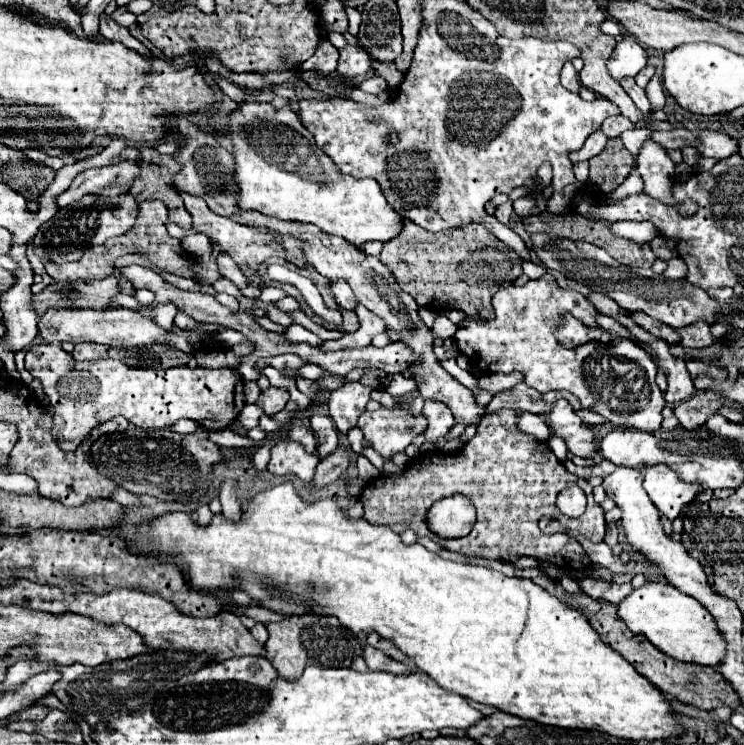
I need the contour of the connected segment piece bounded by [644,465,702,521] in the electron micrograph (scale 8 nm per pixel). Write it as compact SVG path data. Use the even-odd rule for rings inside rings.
M668 465L648 467L644 471L644 489L660 513L670 521L674 521L682 507L694 501L694 497L702 491L698 483L684 483Z

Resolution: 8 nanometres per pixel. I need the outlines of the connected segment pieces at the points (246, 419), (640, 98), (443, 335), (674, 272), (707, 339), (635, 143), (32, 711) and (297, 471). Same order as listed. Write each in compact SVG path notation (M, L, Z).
M245 404L244 409L238 416L238 420L247 430L257 426L261 416L264 415L263 409L256 404Z
M634 79L620 81L620 85L624 87L624 91L630 95L630 99L634 101L634 105L636 105L638 109L650 111L650 103L648 103L648 99L646 99L646 93L644 93L644 89L640 89L640 87L634 83Z
M438 315L436 317L436 323L434 323L434 327L432 327L432 333L436 335L436 337L440 337L440 339L448 339L448 337L452 337L454 333L456 333L456 329L458 329L458 325L454 325L450 319L446 319L444 315Z
M674 257L668 261L668 269L664 271L666 279L682 279L686 277L686 263L680 257Z
M702 321L684 329L676 329L676 333L682 337L682 347L708 347L716 343L716 339L710 335L710 325Z
M631 129L624 131L624 133L620 135L620 139L622 139L624 147L626 147L634 157L636 157L640 145L642 145L650 135L652 135L650 129Z
M36 705L36 707L30 707L30 709L26 709L26 711L22 711L22 713L14 715L14 717L10 717L10 719L34 719L34 721L40 721L40 719L46 717L48 711L50 711L48 707L40 707L40 705Z
M284 439L272 447L272 459L268 463L268 471L274 475L296 475L300 481L308 483L314 477L318 461L320 459L316 455L306 453L300 443Z

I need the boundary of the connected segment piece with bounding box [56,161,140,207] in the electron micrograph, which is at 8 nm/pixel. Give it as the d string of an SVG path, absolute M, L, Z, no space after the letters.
M122 161L118 165L82 171L80 175L76 175L72 185L56 197L56 205L68 207L70 203L80 201L84 193L100 193L100 195L114 193L114 195L118 195L122 191L128 191L134 177L138 175L138 171L140 171L138 165L134 165L132 161Z

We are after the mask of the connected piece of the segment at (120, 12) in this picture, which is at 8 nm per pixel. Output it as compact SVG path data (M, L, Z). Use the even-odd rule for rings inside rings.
M118 7L116 13L114 13L114 19L124 27L130 27L136 23L136 15L128 11L128 7Z

